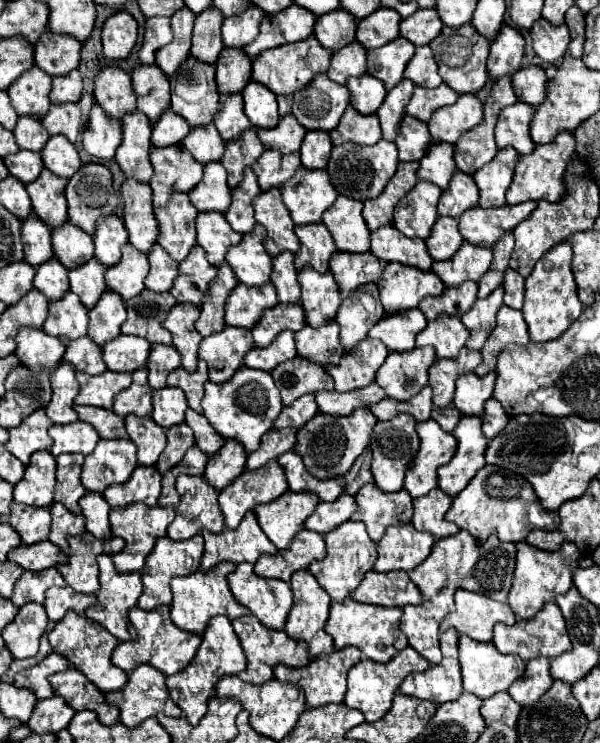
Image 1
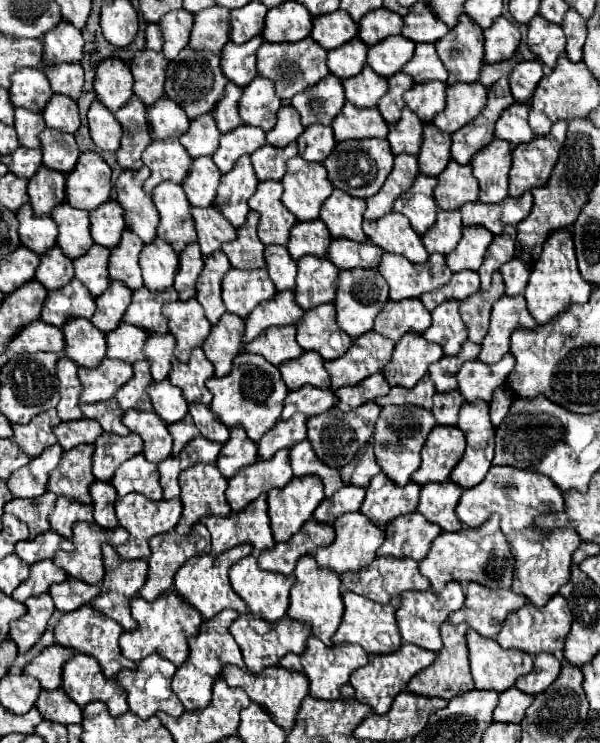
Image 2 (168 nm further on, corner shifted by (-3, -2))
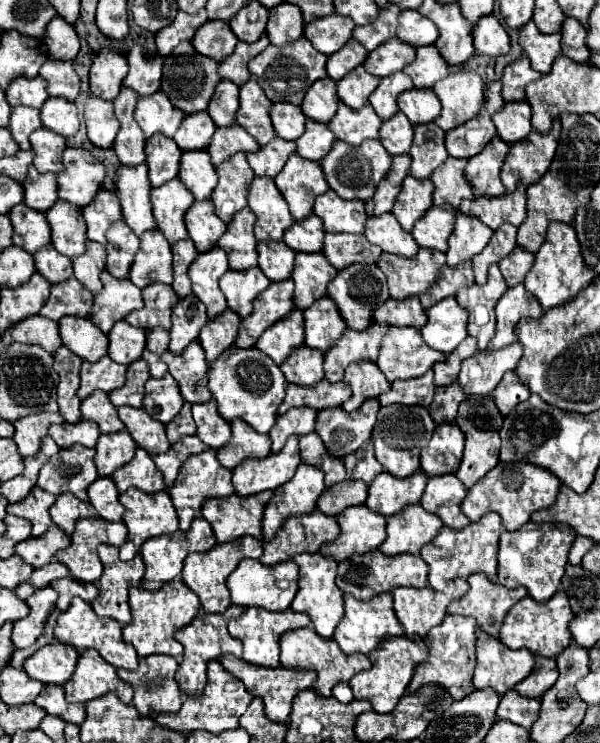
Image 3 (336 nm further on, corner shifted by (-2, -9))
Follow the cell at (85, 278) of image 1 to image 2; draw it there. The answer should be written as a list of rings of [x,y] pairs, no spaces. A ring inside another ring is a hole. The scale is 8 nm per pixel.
[[[93,244],[91,250],[83,258],[73,260],[75,278],[89,290],[89,294],[93,298],[101,296],[109,286],[107,260],[109,260],[109,252],[105,252],[97,244]]]

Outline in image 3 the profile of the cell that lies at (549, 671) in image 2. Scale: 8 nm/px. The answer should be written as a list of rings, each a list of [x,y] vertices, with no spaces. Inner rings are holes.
[[[538,659],[532,673],[526,679],[522,679],[514,689],[524,697],[540,699],[542,693],[546,693],[546,689],[550,689],[556,683],[556,679],[558,679],[556,663],[550,663],[548,659]]]

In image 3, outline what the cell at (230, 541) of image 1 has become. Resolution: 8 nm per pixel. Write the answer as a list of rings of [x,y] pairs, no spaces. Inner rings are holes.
[[[262,491],[254,497],[238,497],[236,493],[232,493],[230,497],[208,499],[202,505],[202,517],[212,525],[218,543],[228,543],[228,541],[234,541],[244,535],[252,535],[252,537],[262,539],[262,511],[264,511],[270,497],[272,497],[272,491]]]

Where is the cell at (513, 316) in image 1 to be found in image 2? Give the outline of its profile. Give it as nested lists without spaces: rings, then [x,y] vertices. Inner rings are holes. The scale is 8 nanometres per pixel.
[[[503,296],[499,302],[495,302],[491,312],[491,324],[489,332],[481,344],[479,360],[485,364],[495,364],[503,358],[503,354],[509,352],[509,338],[513,330],[527,328],[533,330],[537,324],[527,312],[525,298],[523,296]]]

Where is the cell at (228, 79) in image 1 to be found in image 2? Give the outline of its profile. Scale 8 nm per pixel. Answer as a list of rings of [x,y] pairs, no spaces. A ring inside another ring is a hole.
[[[255,36],[245,44],[227,42],[221,52],[221,70],[227,80],[237,84],[239,88],[245,88],[255,76],[257,76],[257,48],[261,46],[263,38]]]

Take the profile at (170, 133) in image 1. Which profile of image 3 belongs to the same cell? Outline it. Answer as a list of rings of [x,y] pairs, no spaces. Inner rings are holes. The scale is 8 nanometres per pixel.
[[[156,91],[152,95],[140,97],[136,105],[136,121],[146,133],[146,137],[152,137],[154,133],[164,133],[172,137],[184,119],[184,113],[178,113],[178,109],[170,103],[166,93]]]

